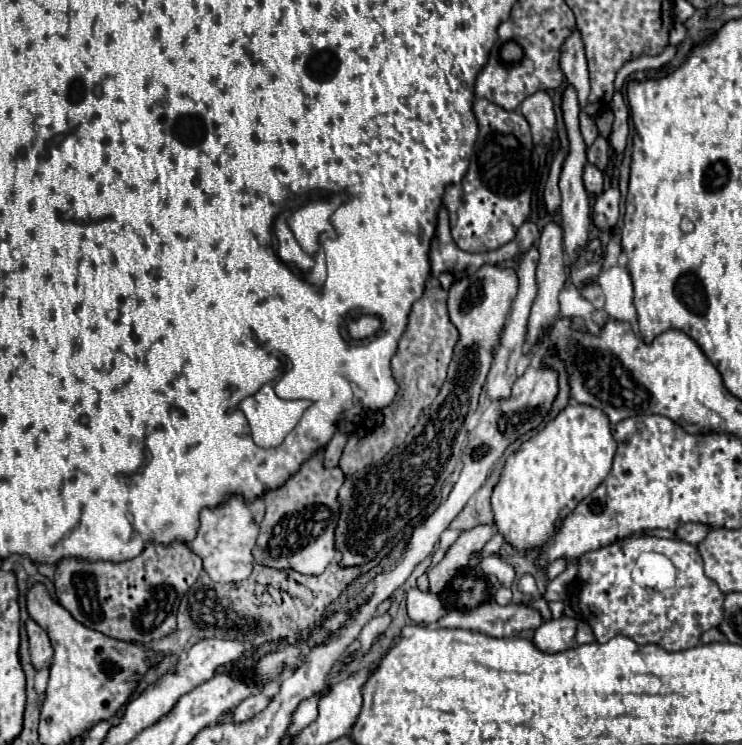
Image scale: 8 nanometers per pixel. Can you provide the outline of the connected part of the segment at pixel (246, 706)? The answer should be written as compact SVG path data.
M258 693L258 695L252 695L248 699L244 699L236 709L234 709L234 721L236 723L242 723L246 719L252 719L254 715L258 715L262 709L268 707L268 703L272 701L272 697L268 693Z

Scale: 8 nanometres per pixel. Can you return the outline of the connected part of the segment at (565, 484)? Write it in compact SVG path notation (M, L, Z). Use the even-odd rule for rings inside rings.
M568 405L554 421L550 421L536 437L526 441L514 455L506 459L502 469L502 477L492 493L492 511L494 511L494 525L498 533L518 551L532 551L542 549L556 529L562 525L566 515L570 515L576 505L586 499L610 473L612 457L616 453L616 441L610 433L608 417L596 407L588 405Z

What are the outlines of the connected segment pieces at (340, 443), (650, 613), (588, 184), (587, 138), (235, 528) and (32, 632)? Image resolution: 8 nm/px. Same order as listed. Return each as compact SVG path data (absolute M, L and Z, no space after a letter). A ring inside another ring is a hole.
M336 433L332 437L332 441L326 445L326 451L324 451L324 467L338 467L338 461L340 461L340 455L342 455L344 445L346 445L346 435Z
M630 535L582 555L578 579L582 579L582 589L578 591L580 613L592 627L598 643L606 643L616 635L626 635L640 645L656 643L666 651L682 651L700 645L700 635L718 627L724 619L726 595L718 589L716 581L706 577L698 547L678 539ZM642 551L658 551L676 565L678 577L672 589L648 593L632 581L630 573Z
M584 167L584 187L590 195L600 195L604 191L604 177L602 171L596 171L596 167Z
M582 111L580 113L580 133L584 137L584 143L586 145L592 145L594 139L598 137L598 129L596 129L596 123Z
M234 495L228 503L214 509L204 509L200 513L200 529L194 541L188 547L202 559L204 571L218 583L236 583L248 579L252 573L252 549L256 545L258 527L264 517L264 499L258 497L252 503L246 503L240 495Z
M34 619L26 621L26 633L28 633L28 639L30 639L32 665L34 665L36 671L40 671L52 659L52 645L48 643L48 633Z

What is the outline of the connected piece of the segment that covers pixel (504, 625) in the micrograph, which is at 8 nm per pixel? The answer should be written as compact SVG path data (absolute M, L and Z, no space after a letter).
M486 601L476 609L452 611L438 621L440 627L460 627L480 631L490 637L510 637L522 629L536 629L542 625L540 611L532 607L522 607L516 603L498 605L496 601Z

